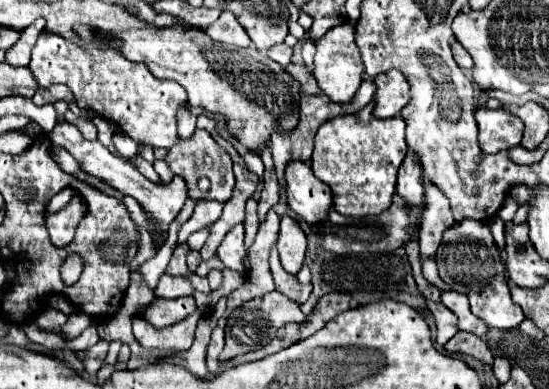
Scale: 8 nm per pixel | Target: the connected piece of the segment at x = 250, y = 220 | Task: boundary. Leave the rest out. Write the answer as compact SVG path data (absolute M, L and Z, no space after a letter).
M249 198L249 204L245 206L245 246L249 248L255 240L257 228L259 228L259 220L257 220L257 202L253 198Z

